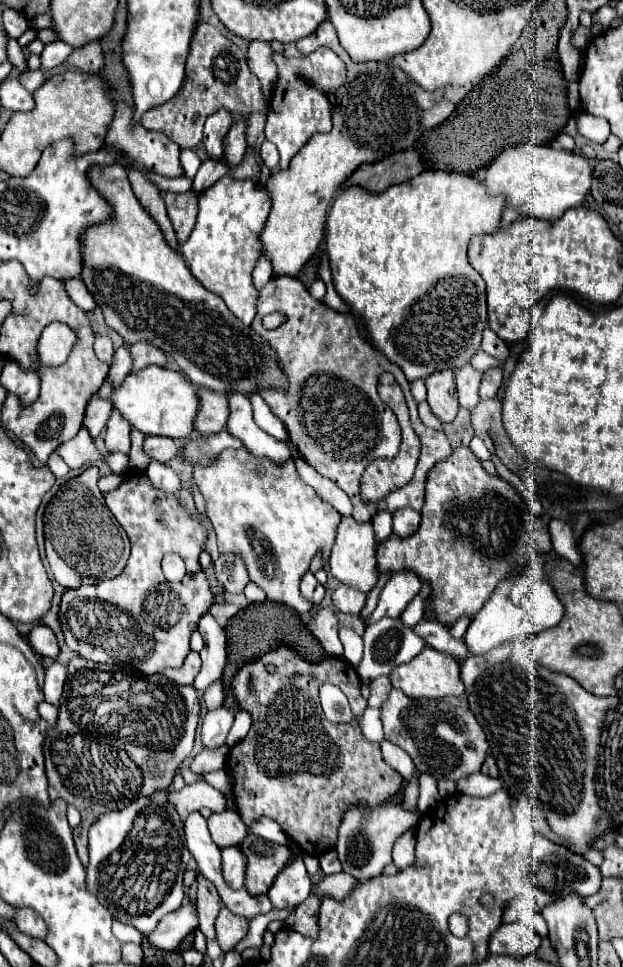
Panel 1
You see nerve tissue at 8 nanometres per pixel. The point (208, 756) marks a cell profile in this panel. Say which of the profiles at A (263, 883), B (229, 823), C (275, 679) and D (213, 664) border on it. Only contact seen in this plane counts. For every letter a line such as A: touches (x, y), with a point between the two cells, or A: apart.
A: apart
B: apart
C: touches (226, 757)
D: apart

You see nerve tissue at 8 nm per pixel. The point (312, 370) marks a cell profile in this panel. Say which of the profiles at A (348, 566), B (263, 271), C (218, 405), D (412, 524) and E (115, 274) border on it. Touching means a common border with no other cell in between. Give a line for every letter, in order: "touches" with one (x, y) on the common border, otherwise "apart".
A: touches (359, 523)
B: touches (265, 284)
C: apart
D: touches (406, 508)
E: touches (276, 363)

